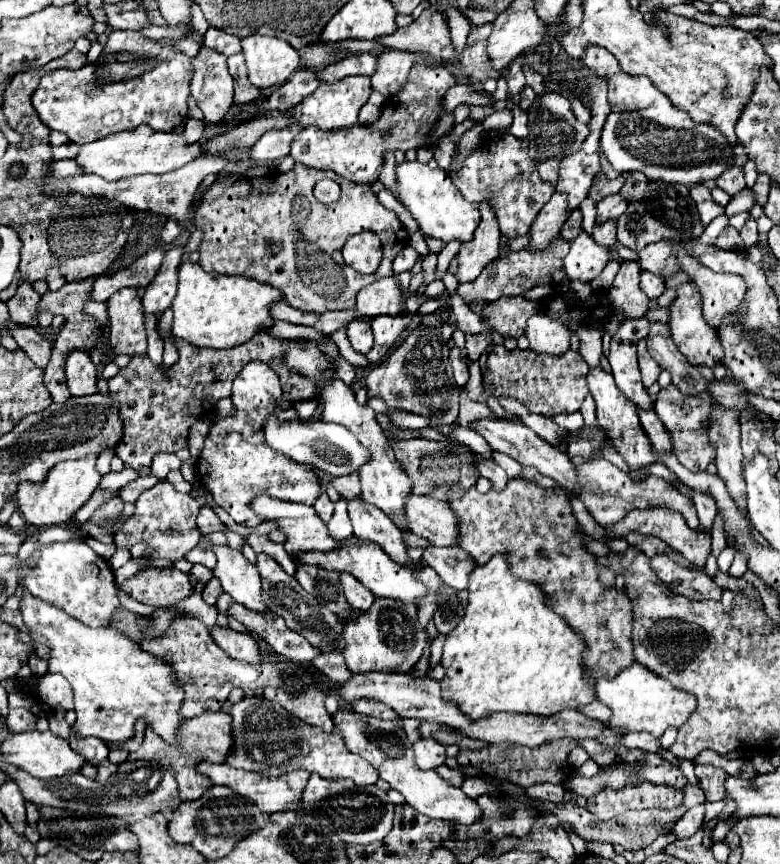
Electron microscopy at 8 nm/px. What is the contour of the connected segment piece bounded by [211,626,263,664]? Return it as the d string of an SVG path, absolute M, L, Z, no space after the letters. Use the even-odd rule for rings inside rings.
M219 626L211 628L211 636L215 644L221 646L233 660L251 662L251 664L259 664L263 660L259 644L253 636L239 634L239 632L233 632L231 628L219 628Z

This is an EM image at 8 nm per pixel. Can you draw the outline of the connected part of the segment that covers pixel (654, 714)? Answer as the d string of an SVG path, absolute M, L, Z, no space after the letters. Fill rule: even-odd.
M637 662L631 668L621 670L613 680L601 678L597 682L597 700L611 708L613 716L609 724L613 728L625 728L627 732L649 732L655 738L661 738L669 726L681 728L697 708L697 698L693 698L693 694L673 688L661 676Z

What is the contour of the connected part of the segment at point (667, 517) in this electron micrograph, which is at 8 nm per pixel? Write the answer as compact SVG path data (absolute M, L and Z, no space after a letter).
M649 508L649 510L633 510L629 512L629 516L625 516L621 522L609 526L609 530L621 538L625 536L625 532L631 532L631 530L637 530L637 532L643 532L643 534L651 534L651 536L657 536L661 538L665 544L669 544L673 550L681 552L693 566L697 568L703 568L705 562L707 562L707 556L711 552L711 534L709 532L695 532L691 530L683 516L679 512L673 512L669 508Z

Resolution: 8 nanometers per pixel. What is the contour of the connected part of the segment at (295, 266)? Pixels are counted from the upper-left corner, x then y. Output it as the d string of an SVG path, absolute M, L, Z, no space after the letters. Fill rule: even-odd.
M295 162L293 170L285 174L267 174L261 178L241 178L233 184L211 184L201 204L195 210L195 226L203 232L201 238L201 258L199 264L205 272L225 272L225 274L241 274L253 280L261 280L265 284L273 284L285 292L285 300L289 306L305 310L305 312L329 312L329 310L347 310L355 308L357 292L371 284L373 280L381 280L385 276L393 276L391 262L393 258L409 244L409 234L405 226L399 222L393 210L387 210L379 200L377 194L371 190L369 184L355 184L349 182L335 172L329 170L313 170L305 164ZM321 178L333 178L341 186L341 198L335 204L321 204L313 196L313 188ZM373 230L381 236L383 242L383 262L373 276L361 276L351 266L343 262L341 248L345 242L361 232Z

